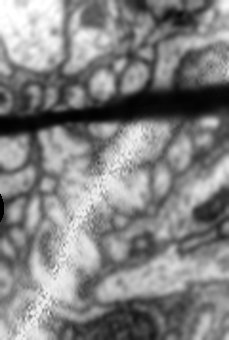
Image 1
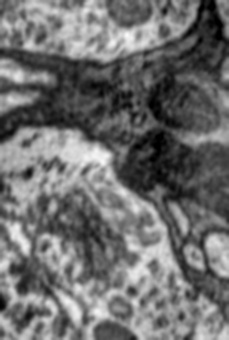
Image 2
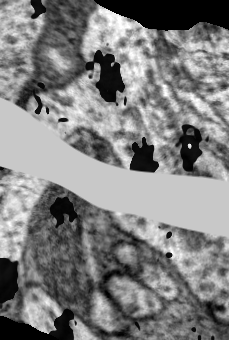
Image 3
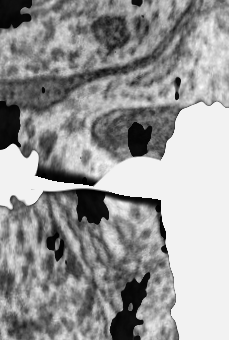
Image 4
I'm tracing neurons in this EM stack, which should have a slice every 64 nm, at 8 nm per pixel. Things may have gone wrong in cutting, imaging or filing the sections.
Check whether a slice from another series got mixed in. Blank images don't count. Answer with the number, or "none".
1

